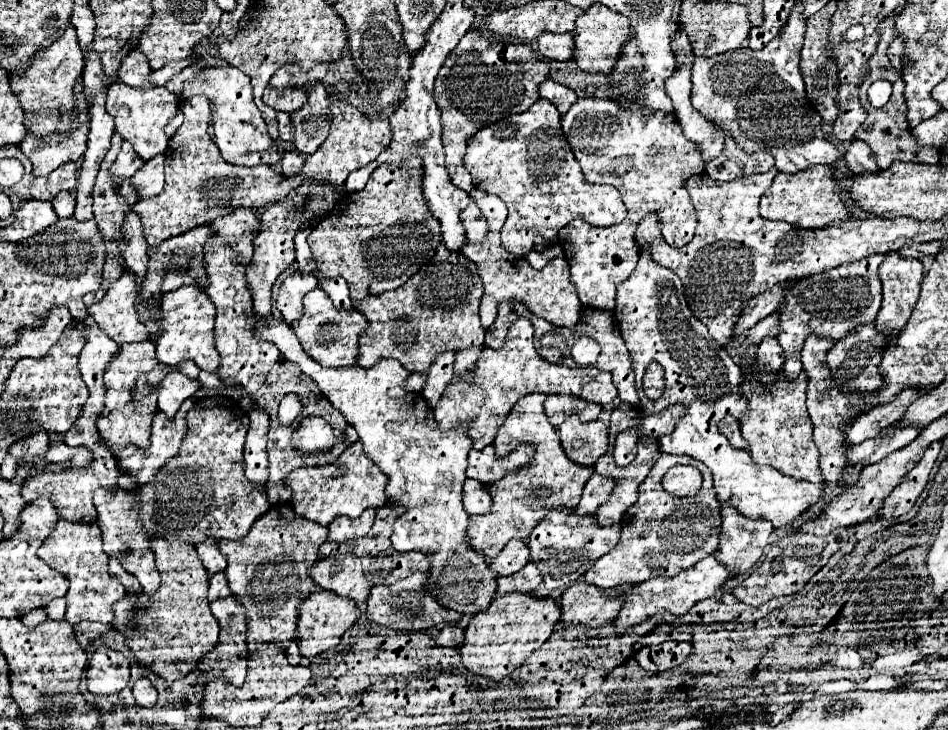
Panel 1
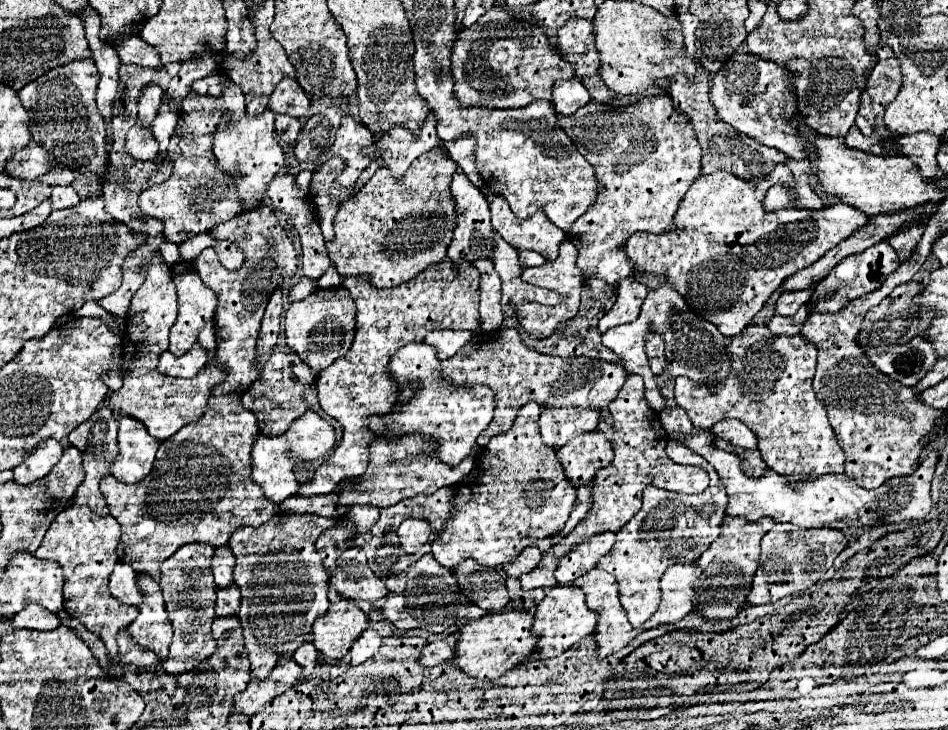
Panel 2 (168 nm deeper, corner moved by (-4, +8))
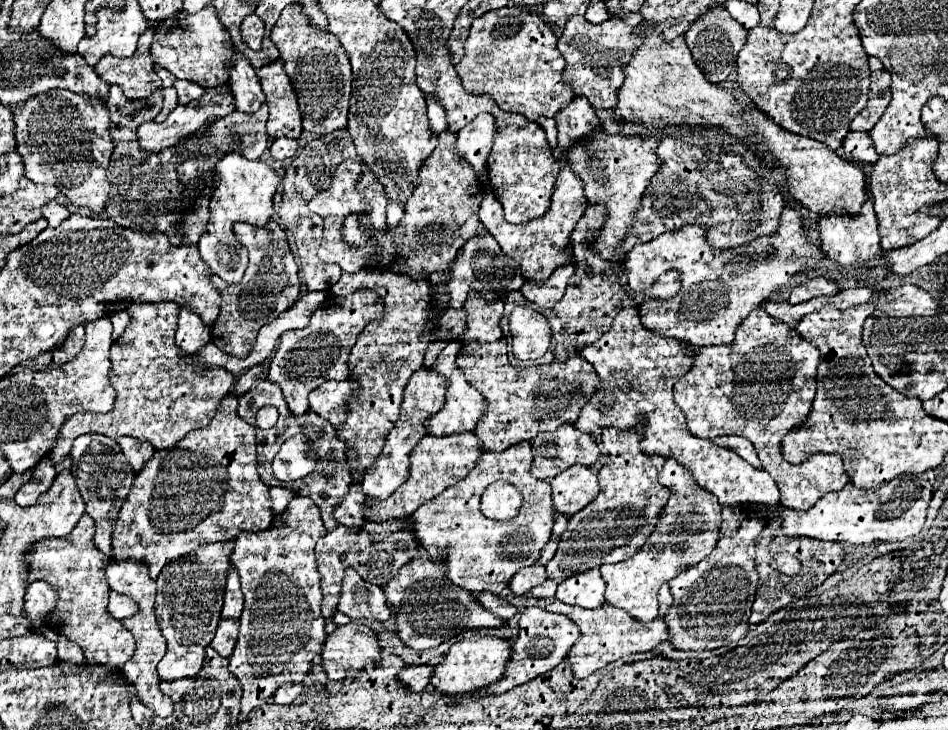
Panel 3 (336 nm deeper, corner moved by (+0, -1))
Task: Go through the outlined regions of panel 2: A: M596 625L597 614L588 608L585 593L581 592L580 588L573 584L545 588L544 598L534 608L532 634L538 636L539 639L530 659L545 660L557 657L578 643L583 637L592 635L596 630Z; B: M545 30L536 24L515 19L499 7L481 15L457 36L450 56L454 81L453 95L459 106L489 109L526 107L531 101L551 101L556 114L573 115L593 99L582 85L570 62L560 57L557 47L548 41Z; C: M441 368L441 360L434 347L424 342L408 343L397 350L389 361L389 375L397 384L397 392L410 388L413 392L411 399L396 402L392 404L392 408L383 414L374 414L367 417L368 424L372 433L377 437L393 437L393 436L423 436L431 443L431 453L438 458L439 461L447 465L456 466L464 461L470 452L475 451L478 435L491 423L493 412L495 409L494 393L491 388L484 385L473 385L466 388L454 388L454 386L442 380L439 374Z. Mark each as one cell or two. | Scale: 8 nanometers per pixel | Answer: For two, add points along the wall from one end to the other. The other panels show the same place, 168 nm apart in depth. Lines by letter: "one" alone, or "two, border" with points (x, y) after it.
A: one
B: two, border (574, 76), (559, 78), (553, 84), (551, 100)
C: one

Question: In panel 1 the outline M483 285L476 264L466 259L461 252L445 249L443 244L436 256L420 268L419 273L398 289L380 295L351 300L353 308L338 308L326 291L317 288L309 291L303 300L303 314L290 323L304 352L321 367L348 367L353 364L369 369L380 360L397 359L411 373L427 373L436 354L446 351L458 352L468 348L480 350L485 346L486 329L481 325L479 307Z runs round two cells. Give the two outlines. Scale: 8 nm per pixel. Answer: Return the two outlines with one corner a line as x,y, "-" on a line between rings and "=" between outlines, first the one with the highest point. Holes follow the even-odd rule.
443,244
436,250
436,256
420,268
419,273
406,281
398,289
380,295
366,296
361,300
351,300
353,309
364,315
368,321
365,331
360,334
358,354
355,364
369,369
380,360
397,359
411,373
427,373
436,354
446,351
458,352
468,348
480,350
485,346
486,329
481,325
479,307
483,295
483,285
476,264
466,259
461,252
445,249
=
317,288
305,295
303,314
289,325
304,352
321,367
348,367
355,364
360,334
365,331
368,321
356,309
336,307
326,291

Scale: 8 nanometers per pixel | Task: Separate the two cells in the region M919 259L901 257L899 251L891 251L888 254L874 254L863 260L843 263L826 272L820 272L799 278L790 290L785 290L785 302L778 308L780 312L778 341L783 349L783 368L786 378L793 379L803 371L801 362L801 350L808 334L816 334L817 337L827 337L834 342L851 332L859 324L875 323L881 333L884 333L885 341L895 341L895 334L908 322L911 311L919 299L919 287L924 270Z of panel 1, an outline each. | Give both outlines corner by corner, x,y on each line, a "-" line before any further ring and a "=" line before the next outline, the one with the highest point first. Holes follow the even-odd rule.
891,251
884,256
884,262
881,263
879,267
880,282
882,282
883,288
883,299
880,312
878,312
878,315
873,323
876,324
876,328
878,328
881,333
884,333
885,341
890,343
891,341
895,341
896,332
898,332
898,330
903,327
905,322
908,322
909,315
911,314
914,305
916,305
916,302
918,302
919,287
921,285
924,270
922,267
923,265
919,259
901,257
899,251
=
874,254
860,261
843,263
826,272
799,278
793,288
785,290
785,302
778,308
780,324
777,338
783,349
782,367
786,378
798,377
803,371
801,350
808,334
837,342
857,325
875,321
883,299
879,267
884,258
884,255

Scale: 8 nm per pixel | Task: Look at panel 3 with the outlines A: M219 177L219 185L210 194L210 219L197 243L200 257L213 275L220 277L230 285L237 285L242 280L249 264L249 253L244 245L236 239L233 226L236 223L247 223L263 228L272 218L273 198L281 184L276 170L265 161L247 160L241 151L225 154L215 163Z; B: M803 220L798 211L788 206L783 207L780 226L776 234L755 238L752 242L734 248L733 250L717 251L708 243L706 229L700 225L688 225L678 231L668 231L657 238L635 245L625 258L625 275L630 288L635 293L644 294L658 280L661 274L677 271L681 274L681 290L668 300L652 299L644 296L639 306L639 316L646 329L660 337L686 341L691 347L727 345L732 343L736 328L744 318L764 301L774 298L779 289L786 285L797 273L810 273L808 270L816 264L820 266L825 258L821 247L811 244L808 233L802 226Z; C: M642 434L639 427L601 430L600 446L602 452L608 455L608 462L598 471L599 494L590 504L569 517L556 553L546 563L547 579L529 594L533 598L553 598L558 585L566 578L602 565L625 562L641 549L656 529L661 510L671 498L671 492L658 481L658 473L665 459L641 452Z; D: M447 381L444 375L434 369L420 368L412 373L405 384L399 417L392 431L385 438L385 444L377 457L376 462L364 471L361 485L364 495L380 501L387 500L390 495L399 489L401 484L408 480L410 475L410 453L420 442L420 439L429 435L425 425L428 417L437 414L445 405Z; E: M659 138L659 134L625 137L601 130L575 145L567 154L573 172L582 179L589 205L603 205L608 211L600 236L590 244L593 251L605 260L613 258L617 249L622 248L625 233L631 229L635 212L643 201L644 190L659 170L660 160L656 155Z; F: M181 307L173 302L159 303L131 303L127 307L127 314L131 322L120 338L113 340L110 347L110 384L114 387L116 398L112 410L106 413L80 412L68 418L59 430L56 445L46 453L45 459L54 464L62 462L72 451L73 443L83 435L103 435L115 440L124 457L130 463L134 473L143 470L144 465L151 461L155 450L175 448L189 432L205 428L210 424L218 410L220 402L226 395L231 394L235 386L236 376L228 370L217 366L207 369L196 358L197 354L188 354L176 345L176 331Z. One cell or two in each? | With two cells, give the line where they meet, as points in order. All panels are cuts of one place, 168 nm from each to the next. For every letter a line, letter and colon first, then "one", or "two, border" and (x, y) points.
A: one
B: one
C: one
D: one
E: one
F: two, border (114, 439), (123, 435), (137, 437), (147, 441), (155, 449)

